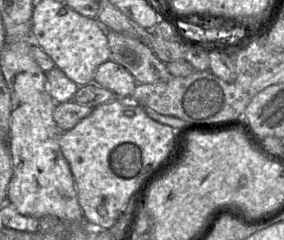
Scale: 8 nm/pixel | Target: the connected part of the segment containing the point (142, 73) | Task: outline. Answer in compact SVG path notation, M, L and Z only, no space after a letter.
M106 30L109 60L125 67L137 83L166 83L173 76L166 63L154 54L152 49L136 38Z

